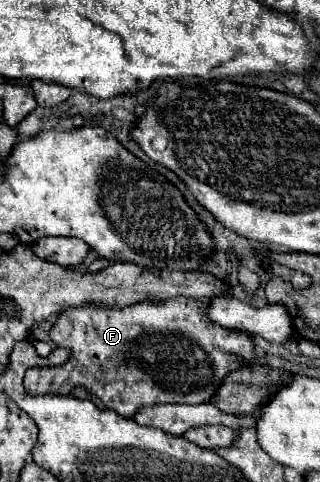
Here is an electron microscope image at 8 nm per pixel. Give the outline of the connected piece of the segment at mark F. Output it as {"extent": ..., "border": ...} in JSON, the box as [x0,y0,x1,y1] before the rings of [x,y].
{"extent":[24,298,254,418],"border":[[[170,298],[164,302],[144,300],[126,308],[104,308],[104,306],[80,306],[68,308],[56,316],[50,328],[50,338],[56,346],[68,348],[72,352],[70,360],[62,366],[30,368],[24,376],[26,392],[32,396],[58,394],[68,396],[74,386],[86,388],[90,394],[98,396],[108,410],[118,412],[124,418],[134,418],[134,414],[144,406],[156,404],[202,404],[210,402],[216,388],[222,384],[224,376],[242,368],[242,362],[254,358],[254,340],[250,334],[220,328],[204,316],[210,300],[194,298]]]}

